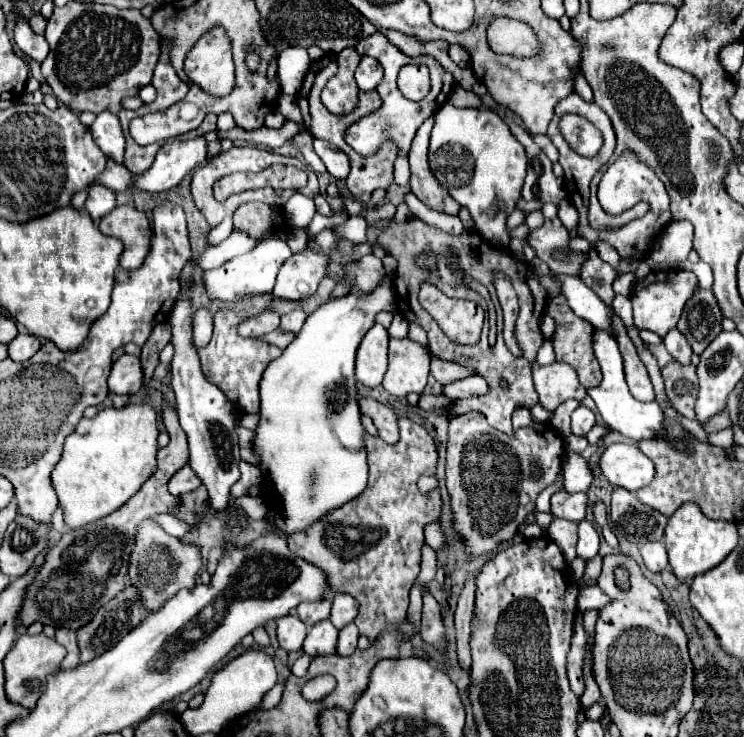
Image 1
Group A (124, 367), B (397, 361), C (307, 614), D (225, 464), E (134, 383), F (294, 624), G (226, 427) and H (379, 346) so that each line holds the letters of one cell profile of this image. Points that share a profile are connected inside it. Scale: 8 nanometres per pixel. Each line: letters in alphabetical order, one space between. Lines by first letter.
A E
B
C
D G
F
H

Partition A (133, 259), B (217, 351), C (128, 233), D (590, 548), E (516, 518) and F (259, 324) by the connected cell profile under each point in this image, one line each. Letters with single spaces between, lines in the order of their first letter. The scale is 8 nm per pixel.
A C
B
D
E
F

